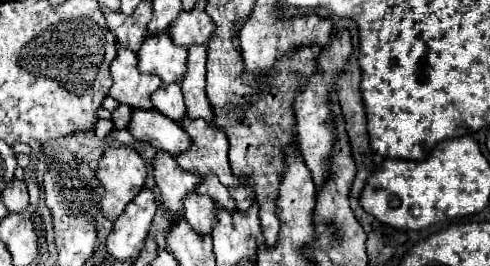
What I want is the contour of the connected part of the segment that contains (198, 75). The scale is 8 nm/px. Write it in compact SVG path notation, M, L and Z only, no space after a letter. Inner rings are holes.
M200 45L190 47L188 69L182 79L182 93L190 119L202 117L206 121L212 121L214 113L206 97L206 51L208 47L200 47Z

